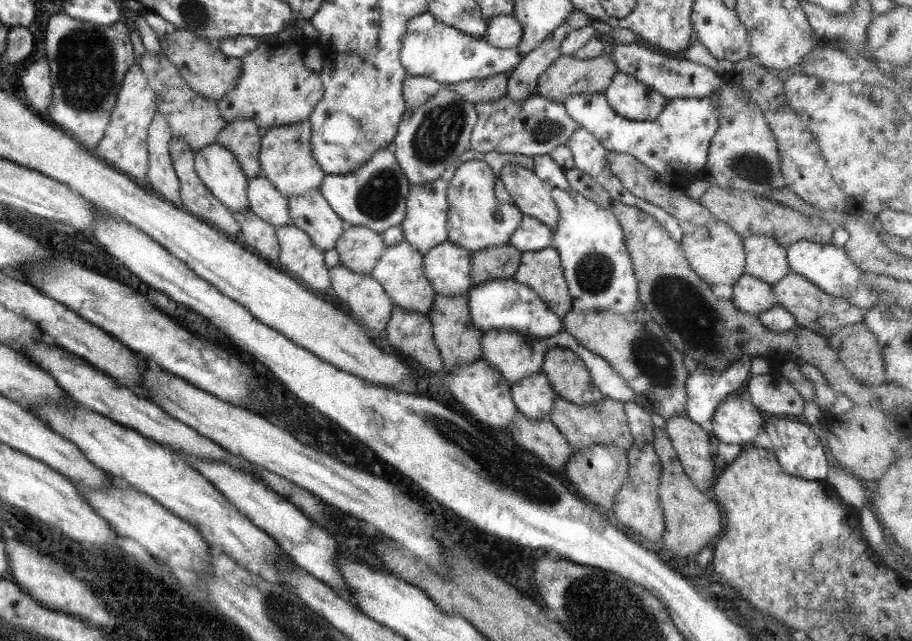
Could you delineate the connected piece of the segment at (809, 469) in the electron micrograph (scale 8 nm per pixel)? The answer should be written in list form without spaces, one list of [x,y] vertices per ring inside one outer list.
[[[767,416],[765,430],[773,444],[771,450],[776,455],[780,466],[786,471],[786,474],[799,476],[806,480],[826,480],[831,458],[818,435],[814,433],[808,424],[784,419],[783,417]]]

